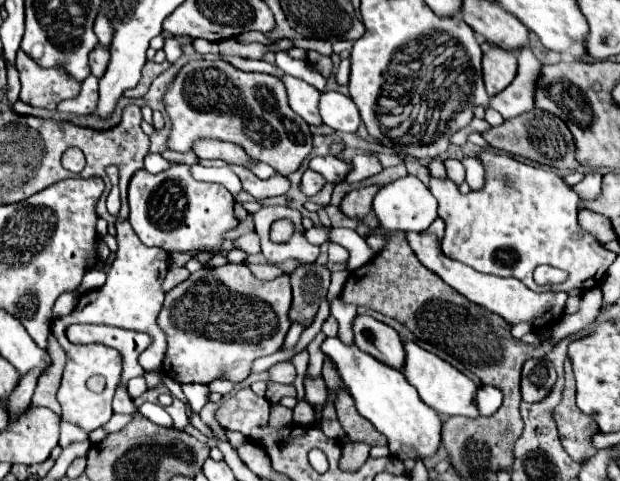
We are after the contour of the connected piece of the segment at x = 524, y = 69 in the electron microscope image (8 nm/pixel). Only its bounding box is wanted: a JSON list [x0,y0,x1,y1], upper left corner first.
[490,47,540,119]

